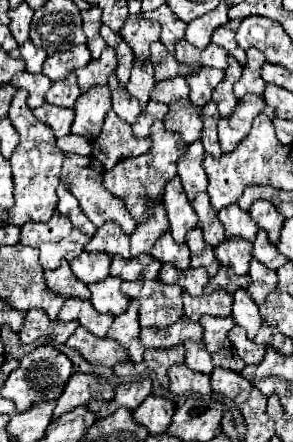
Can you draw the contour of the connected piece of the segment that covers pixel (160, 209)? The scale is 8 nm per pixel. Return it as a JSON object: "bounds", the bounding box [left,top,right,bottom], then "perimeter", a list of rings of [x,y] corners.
{"bounds":[130,203,170,257],"perimeter":[[[156,203],[154,205],[154,215],[136,227],[136,231],[132,233],[130,237],[130,253],[132,257],[138,257],[142,253],[150,253],[152,247],[156,245],[156,241],[166,233],[170,231],[170,225],[168,225],[168,219],[166,219],[166,213],[164,213],[164,205],[162,203]]]}

